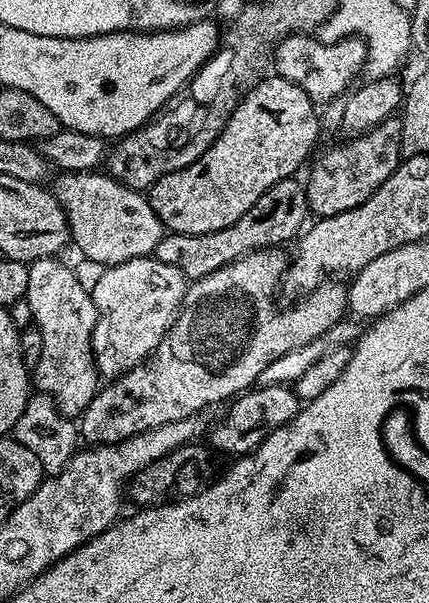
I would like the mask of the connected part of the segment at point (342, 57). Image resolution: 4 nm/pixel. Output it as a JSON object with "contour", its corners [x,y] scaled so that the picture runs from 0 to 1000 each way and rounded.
{"contour":[[[676,56],[643,75],[636,109],[648,128],[699,143],[725,161],[727,169],[760,172],[774,163],[807,158],[821,141],[818,128],[828,123],[828,90],[804,78],[807,75],[800,73],[755,73],[741,61],[716,56]]]}

